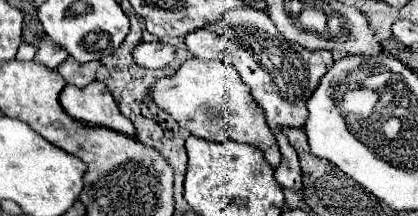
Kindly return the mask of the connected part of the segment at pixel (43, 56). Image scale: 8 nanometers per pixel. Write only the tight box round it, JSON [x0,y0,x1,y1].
[35,36,67,70]

